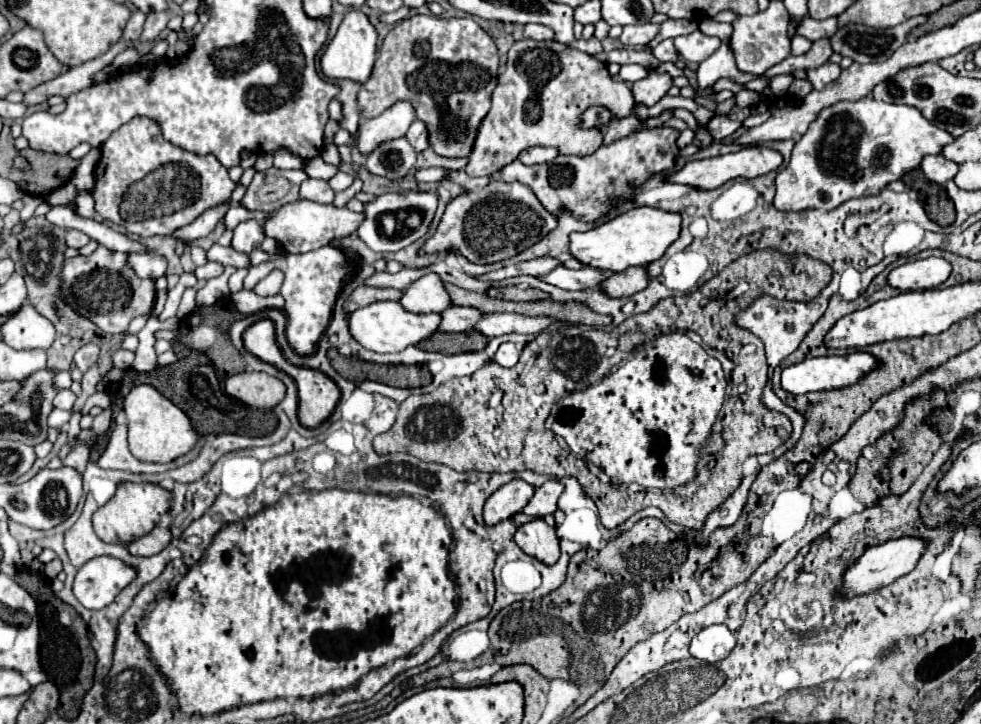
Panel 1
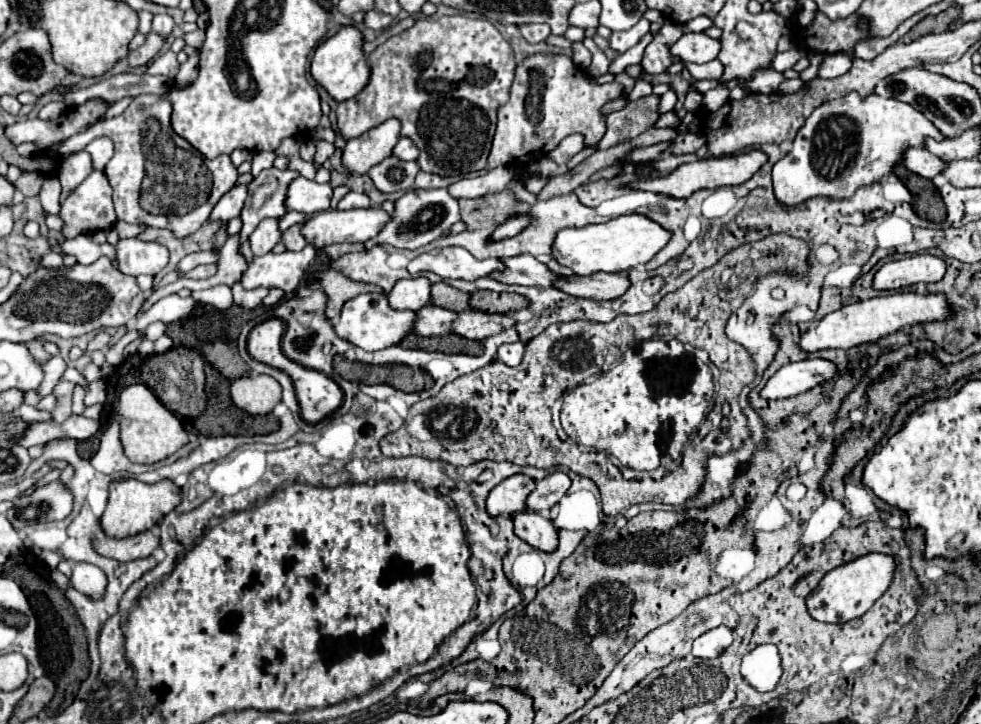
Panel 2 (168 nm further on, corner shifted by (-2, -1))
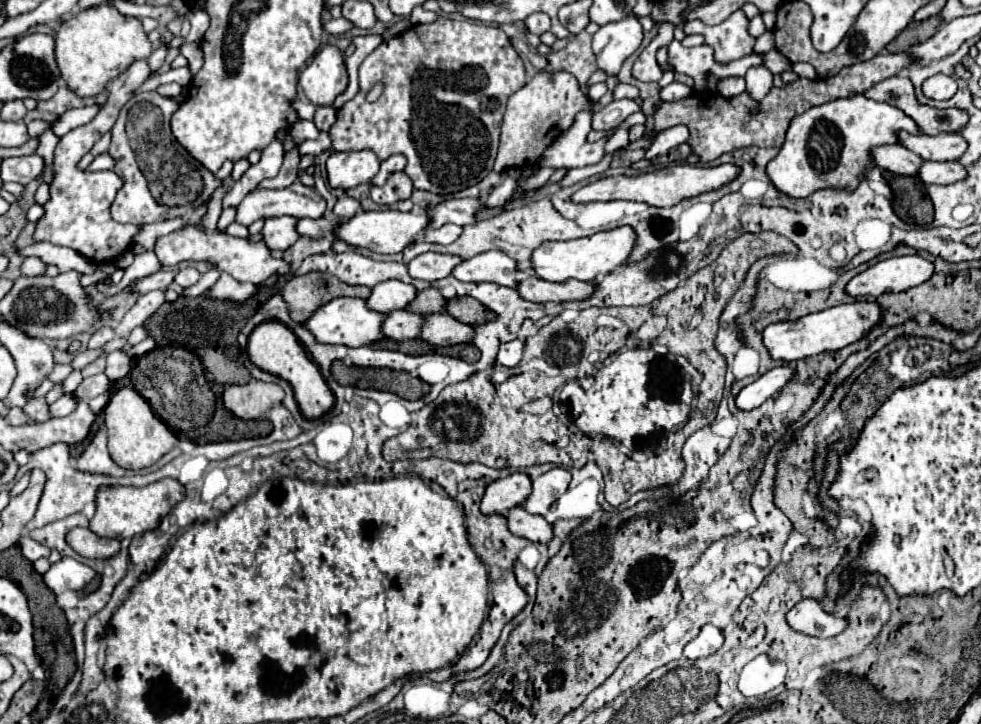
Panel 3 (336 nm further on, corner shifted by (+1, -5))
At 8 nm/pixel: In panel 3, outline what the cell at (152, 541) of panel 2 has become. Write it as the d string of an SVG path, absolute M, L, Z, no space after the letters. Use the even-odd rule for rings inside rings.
M73 528L65 536L67 544L85 558L109 558L119 552L121 544L119 540L111 538L99 538L89 528Z

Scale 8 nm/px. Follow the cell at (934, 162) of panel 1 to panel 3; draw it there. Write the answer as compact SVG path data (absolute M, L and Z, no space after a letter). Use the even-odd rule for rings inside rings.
M901 144L875 146L871 150L871 158L873 158L875 166L895 172L895 174L901 174L901 176L915 176L923 162L915 152L907 150Z

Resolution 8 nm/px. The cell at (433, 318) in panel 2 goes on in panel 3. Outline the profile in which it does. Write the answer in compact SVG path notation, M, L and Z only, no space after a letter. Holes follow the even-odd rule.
M393 310L385 314L381 332L383 336L393 338L393 340L409 340L409 338L419 336L421 326L423 326L423 316L409 310Z

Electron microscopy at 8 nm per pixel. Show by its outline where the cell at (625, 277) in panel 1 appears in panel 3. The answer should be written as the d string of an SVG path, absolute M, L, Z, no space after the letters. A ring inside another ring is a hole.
M533 268L518 271L517 292L527 302L569 302L569 300L585 300L593 294L593 284L567 280L567 282L543 282L537 278Z

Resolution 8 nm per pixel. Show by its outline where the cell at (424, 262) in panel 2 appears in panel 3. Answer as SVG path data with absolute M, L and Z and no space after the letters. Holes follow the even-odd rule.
M425 252L409 262L409 274L419 280L435 282L451 274L451 270L461 262L459 256L451 254L437 254L437 252Z

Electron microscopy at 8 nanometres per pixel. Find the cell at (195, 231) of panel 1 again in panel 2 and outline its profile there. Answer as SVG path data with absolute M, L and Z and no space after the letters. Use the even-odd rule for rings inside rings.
M234 186L234 190L230 190L228 194L224 194L218 202L218 206L214 206L214 210L210 212L210 222L228 222L232 218L236 218L242 212L246 200L246 186Z

